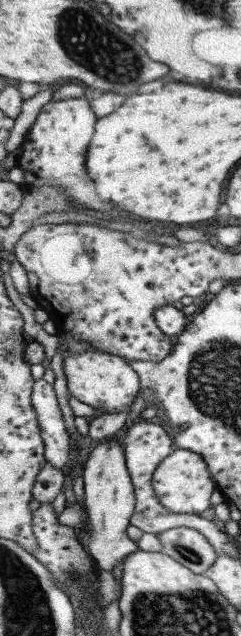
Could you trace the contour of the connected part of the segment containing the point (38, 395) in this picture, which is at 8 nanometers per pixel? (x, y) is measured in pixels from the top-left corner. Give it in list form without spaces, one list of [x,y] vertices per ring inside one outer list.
[[[42,378],[37,380],[32,393],[32,402],[38,412],[40,427],[42,427],[44,442],[46,442],[46,459],[56,469],[62,469],[68,465],[73,447],[70,443],[70,435],[66,431],[66,425],[64,425],[54,385]]]

